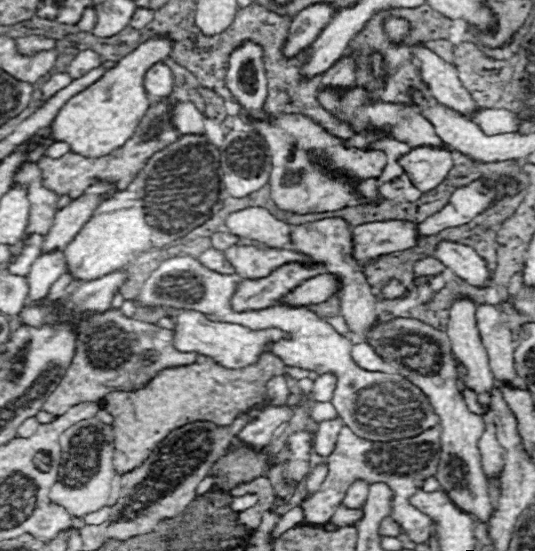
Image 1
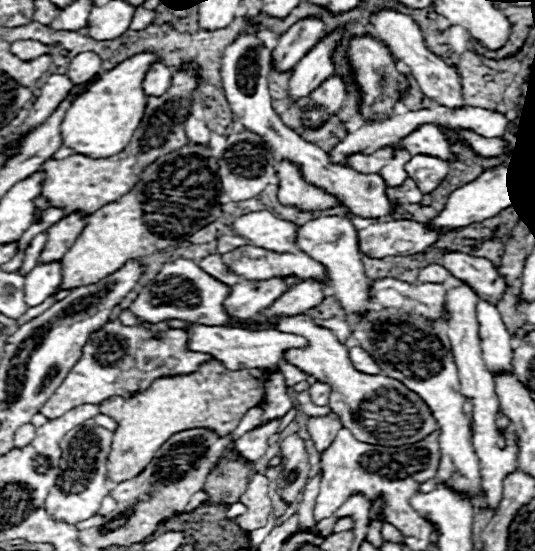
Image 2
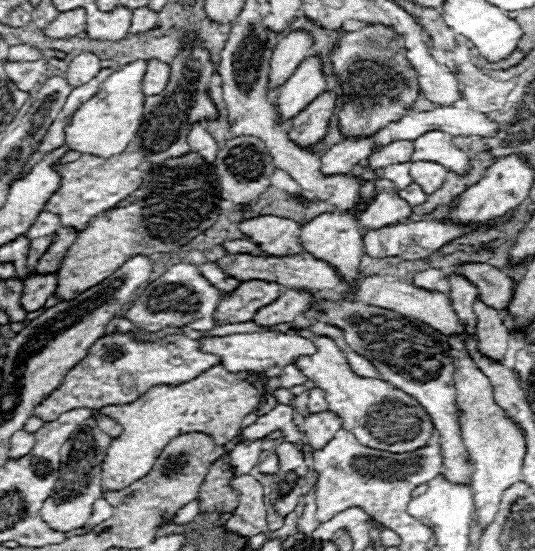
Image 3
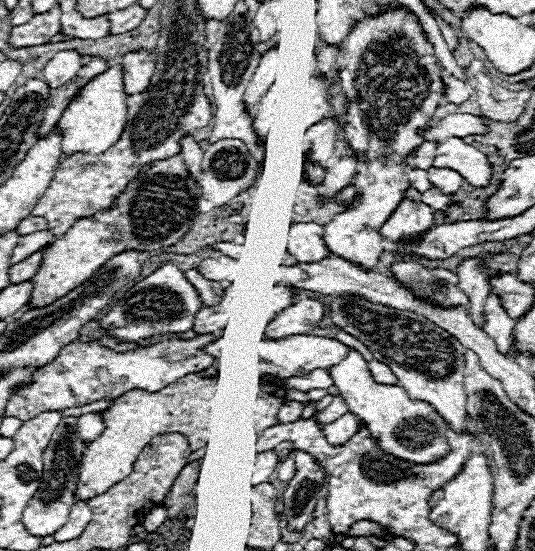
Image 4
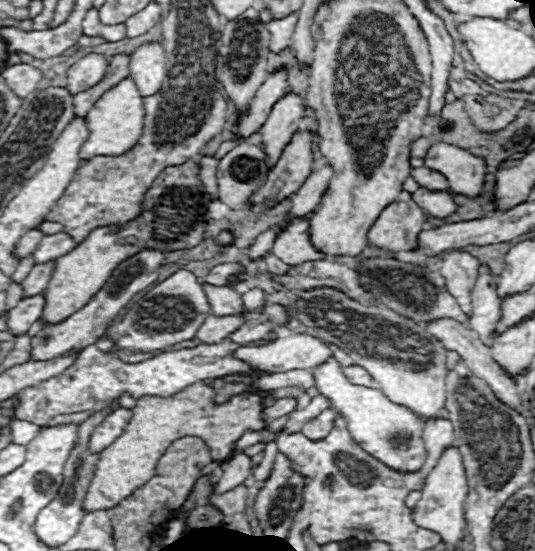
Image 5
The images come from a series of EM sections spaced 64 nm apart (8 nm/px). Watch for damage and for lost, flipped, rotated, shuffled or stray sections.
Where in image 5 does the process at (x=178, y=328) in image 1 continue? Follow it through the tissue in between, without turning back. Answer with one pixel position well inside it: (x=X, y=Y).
(x=303, y=352)

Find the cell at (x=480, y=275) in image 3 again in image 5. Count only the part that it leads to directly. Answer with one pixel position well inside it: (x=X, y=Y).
(x=515, y=308)

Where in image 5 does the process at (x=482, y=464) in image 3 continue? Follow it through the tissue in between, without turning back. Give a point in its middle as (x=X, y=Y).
(x=495, y=442)

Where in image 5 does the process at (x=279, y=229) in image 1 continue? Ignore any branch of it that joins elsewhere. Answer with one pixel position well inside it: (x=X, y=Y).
(x=293, y=246)

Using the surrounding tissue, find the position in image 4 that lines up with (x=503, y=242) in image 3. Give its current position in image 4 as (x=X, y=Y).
(x=517, y=244)

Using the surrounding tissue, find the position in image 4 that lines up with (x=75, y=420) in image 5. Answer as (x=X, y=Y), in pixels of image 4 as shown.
(x=55, y=418)

